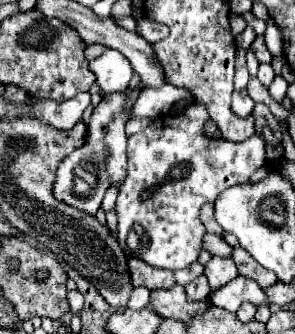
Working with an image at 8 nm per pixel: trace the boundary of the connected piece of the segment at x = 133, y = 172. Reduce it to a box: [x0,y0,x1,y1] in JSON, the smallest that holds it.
[116,104,266,270]

